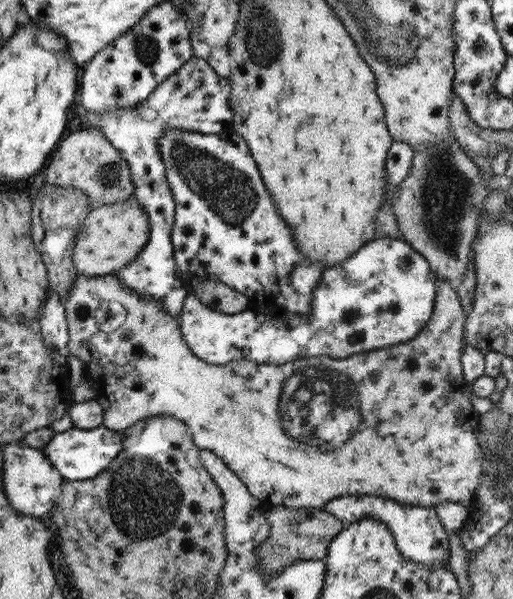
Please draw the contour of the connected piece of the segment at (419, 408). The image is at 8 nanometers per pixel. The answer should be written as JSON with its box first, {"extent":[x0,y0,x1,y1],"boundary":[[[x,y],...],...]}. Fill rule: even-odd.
{"extent":[63,274,494,509],"boundary":[[[77,274],[74,284],[68,292],[68,298],[63,304],[66,327],[68,327],[68,349],[69,355],[76,355],[84,367],[84,380],[90,382],[90,386],[96,390],[95,400],[102,407],[102,425],[108,430],[123,431],[138,420],[156,415],[172,415],[182,421],[188,427],[188,433],[192,437],[192,443],[200,450],[209,450],[233,472],[247,488],[247,491],[265,506],[284,506],[288,508],[316,508],[322,509],[324,504],[338,496],[380,496],[394,500],[398,504],[408,506],[422,506],[422,508],[433,508],[442,502],[458,502],[458,504],[470,505],[478,492],[480,476],[484,468],[484,457],[482,449],[478,445],[479,417],[474,412],[471,397],[487,398],[494,392],[494,378],[492,376],[480,376],[474,382],[466,382],[460,364],[461,347],[463,346],[462,333],[464,333],[464,312],[456,295],[456,286],[450,285],[446,279],[438,280],[436,283],[436,294],[434,294],[434,306],[432,316],[426,322],[426,326],[418,331],[418,334],[407,342],[376,350],[368,350],[362,354],[350,354],[346,358],[328,358],[328,356],[304,356],[284,362],[284,364],[256,364],[250,360],[230,360],[224,365],[206,364],[204,360],[196,358],[180,336],[180,322],[166,314],[160,304],[152,298],[138,296],[130,288],[124,288],[118,284],[116,276],[108,274],[98,278],[86,278],[84,274]],[[102,302],[118,302],[124,308],[125,320],[122,328],[112,332],[102,332],[94,320],[94,312]]]}

